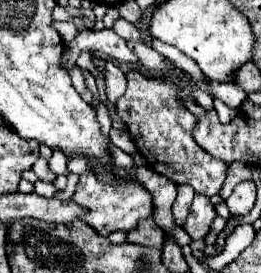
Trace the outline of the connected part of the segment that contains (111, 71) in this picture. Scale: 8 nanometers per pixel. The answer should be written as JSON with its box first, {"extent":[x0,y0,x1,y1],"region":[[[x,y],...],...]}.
{"extent":[104,60,126,102],"region":[[[106,60],[104,66],[104,84],[106,84],[106,96],[110,102],[116,102],[124,90],[126,90],[126,78],[124,78],[124,70],[116,64]]]}

